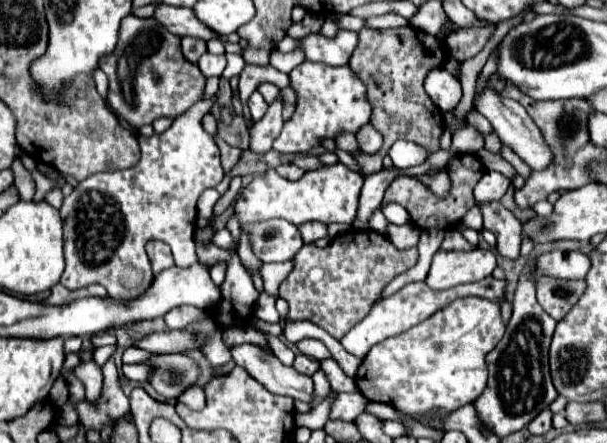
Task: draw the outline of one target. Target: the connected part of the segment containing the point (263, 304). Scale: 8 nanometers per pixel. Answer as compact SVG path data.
M262 292L260 298L258 298L258 304L254 306L254 314L256 314L260 320L264 320L264 322L278 324L278 322L280 322L280 314L276 312L274 302L276 302L276 300L274 300L272 296L268 296L266 292Z

